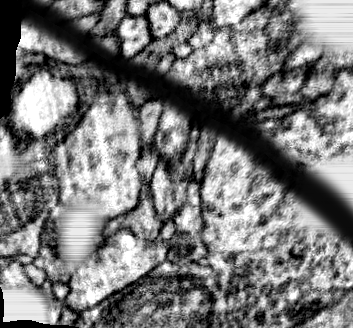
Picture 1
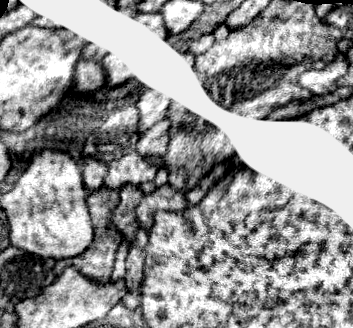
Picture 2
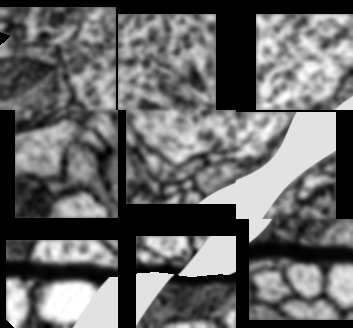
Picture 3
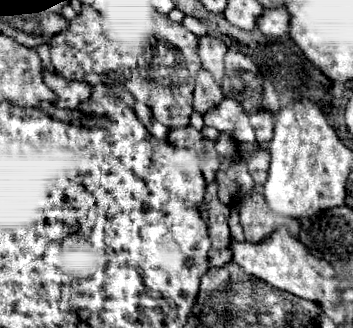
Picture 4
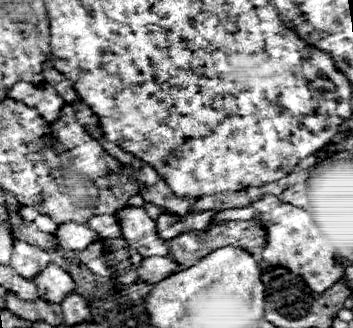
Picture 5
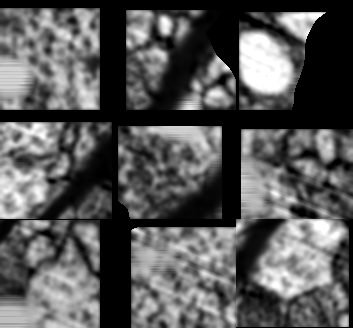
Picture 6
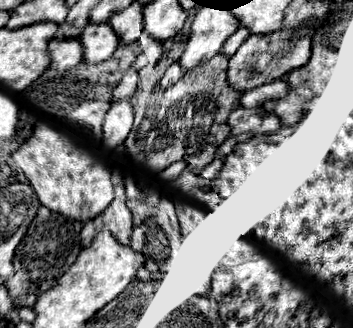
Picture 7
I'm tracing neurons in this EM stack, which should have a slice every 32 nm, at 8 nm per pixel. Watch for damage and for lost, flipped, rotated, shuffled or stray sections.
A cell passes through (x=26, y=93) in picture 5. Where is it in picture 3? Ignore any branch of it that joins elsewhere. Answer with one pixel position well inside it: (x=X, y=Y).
(x=313, y=183)

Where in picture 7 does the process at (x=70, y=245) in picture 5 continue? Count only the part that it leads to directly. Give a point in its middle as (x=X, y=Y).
(x=118, y=123)

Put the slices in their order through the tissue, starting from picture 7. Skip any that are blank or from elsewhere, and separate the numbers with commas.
7, 6, 1, 3, 4, 2, 5

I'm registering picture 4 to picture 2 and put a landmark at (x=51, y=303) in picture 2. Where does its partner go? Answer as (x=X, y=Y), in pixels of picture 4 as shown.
(x=299, y=262)

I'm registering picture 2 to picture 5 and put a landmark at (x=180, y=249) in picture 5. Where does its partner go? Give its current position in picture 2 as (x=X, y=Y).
(x=105, y=194)

